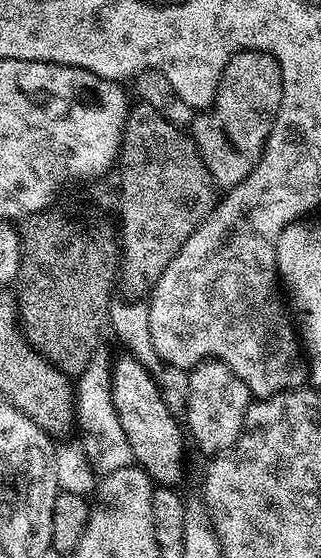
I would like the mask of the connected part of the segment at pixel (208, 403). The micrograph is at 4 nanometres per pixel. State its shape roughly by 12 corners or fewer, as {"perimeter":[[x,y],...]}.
{"perimeter":[[220,360],[187,380],[187,424],[214,458],[228,452],[253,402]]}

